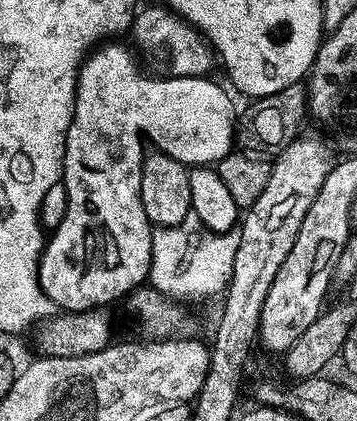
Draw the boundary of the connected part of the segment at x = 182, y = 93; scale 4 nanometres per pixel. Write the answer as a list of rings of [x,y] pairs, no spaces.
[[[111,40],[91,50],[84,59],[83,65],[79,69],[79,78],[76,80],[75,109],[69,124],[66,154],[63,157],[63,177],[61,179],[68,194],[68,208],[60,226],[50,231],[43,248],[43,257],[39,259],[39,283],[41,288],[47,293],[47,298],[63,312],[82,312],[106,307],[108,305],[106,302],[111,302],[114,298],[126,299],[131,291],[139,289],[148,281],[153,227],[150,220],[145,216],[145,208],[141,204],[141,176],[143,175],[143,160],[145,157],[143,134],[148,134],[155,142],[175,142],[176,148],[174,147],[174,149],[176,151],[207,150],[207,158],[211,161],[211,164],[218,164],[225,155],[232,153],[234,147],[231,145],[235,142],[235,106],[231,103],[230,96],[217,83],[210,82],[212,79],[207,76],[201,78],[154,76],[155,78],[150,78],[139,67],[140,59],[130,49],[127,51],[119,42],[121,41]]]

